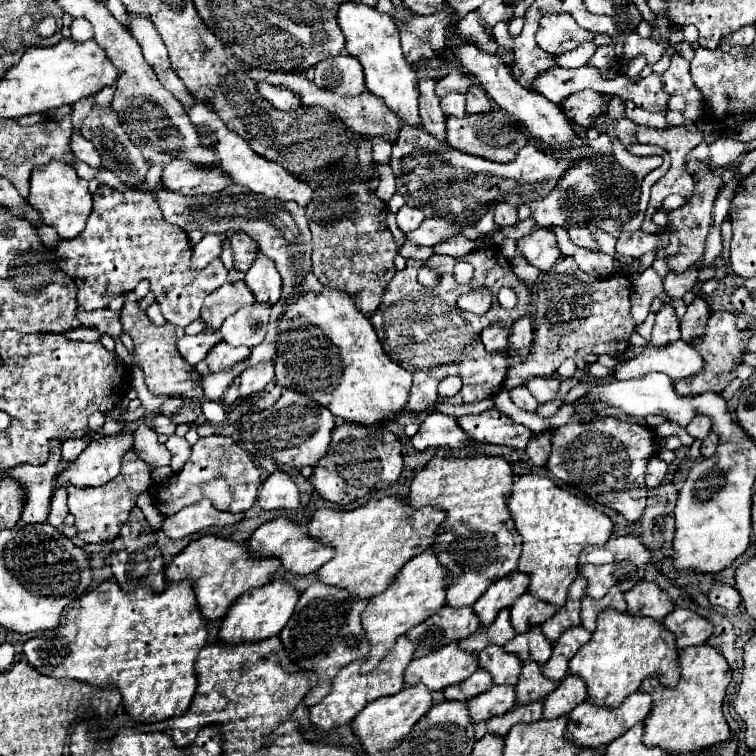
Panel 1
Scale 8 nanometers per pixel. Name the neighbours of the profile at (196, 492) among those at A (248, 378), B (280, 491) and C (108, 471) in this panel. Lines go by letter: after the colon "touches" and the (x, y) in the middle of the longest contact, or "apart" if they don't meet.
A: apart
B: touches (258, 493)
C: apart

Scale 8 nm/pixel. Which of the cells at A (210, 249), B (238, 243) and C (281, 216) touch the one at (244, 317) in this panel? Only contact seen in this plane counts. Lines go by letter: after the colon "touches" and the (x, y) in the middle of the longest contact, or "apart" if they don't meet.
A: apart
B: apart
C: touches (267, 323)

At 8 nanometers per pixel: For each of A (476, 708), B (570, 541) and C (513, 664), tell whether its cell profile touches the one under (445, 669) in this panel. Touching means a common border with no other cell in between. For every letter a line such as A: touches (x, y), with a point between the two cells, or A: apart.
A: apart
B: apart
C: touches (478, 660)

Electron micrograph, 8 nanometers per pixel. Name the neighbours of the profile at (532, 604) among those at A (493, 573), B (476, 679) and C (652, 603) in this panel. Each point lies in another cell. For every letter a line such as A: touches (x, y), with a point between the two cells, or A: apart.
A: apart
B: apart
C: apart

